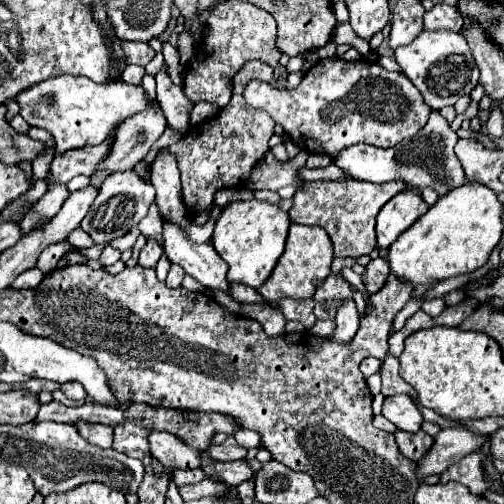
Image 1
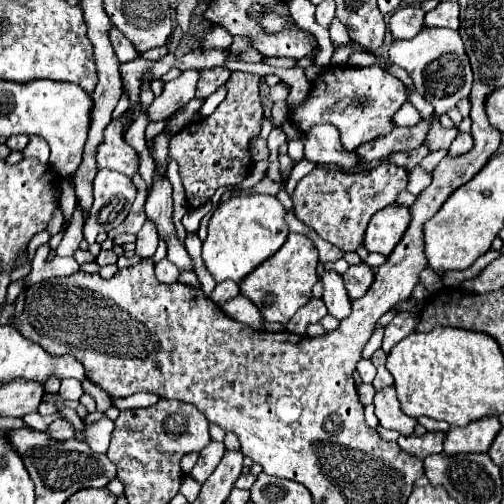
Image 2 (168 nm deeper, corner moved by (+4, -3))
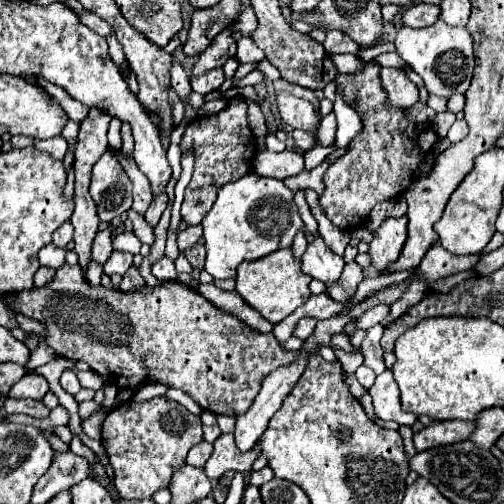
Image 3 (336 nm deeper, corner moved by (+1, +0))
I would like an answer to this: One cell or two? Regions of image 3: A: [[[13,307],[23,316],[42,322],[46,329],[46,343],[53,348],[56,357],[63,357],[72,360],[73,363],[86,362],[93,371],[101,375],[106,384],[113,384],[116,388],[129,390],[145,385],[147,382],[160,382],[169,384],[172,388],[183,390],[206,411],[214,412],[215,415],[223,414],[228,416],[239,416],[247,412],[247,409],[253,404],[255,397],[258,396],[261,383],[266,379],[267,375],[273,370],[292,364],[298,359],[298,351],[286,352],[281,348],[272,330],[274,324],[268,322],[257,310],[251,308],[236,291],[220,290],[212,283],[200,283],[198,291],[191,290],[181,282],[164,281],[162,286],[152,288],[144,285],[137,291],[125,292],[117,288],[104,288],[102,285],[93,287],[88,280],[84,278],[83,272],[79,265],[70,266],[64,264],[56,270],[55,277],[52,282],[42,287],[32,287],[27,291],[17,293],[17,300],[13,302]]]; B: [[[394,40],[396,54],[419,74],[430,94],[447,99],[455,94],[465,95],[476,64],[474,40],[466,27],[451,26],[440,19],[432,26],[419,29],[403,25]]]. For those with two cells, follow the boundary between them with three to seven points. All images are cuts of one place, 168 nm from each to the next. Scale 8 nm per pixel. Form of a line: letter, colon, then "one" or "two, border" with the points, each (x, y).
A: two, border (197, 291), (220, 309), (229, 311), (241, 318), (250, 327), (262, 332), (271, 332)
B: one

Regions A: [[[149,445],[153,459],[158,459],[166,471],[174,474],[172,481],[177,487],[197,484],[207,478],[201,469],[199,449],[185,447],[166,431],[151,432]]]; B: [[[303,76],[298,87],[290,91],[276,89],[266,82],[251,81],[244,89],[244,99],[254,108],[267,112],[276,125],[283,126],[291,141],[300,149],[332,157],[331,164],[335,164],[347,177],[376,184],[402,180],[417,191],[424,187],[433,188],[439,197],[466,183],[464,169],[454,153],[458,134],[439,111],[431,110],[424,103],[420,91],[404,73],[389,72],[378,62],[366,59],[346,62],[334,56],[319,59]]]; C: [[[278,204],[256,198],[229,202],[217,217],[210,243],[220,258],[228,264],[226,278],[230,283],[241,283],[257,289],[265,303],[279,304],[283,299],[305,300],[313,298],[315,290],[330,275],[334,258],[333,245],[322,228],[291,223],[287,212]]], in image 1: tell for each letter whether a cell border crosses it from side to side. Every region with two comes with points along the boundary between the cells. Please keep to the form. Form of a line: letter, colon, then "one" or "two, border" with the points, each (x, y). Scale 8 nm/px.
A: two, border (200, 467), (174, 468), (170, 470)
B: two, border (431, 110), (427, 121), (410, 138), (384, 148), (359, 142), (342, 148), (332, 157)
C: two, border (291, 223), (288, 227), (284, 249), (271, 272), (258, 289)

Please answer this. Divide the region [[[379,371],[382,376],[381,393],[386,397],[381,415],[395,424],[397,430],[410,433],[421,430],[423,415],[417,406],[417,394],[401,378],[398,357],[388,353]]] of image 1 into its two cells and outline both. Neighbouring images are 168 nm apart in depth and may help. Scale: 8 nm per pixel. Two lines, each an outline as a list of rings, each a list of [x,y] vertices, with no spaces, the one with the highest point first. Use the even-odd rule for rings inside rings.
[[[388,353],[384,357],[384,362],[380,367],[380,376],[382,376],[381,393],[385,396],[394,396],[396,394],[406,394],[412,399],[417,399],[417,394],[413,388],[403,380],[399,373],[398,357]]]
[[[406,394],[388,396],[382,404],[382,416],[395,424],[397,430],[416,432],[421,430],[422,412],[418,409],[417,401]]]

